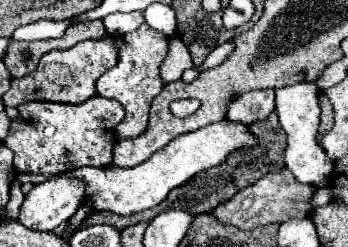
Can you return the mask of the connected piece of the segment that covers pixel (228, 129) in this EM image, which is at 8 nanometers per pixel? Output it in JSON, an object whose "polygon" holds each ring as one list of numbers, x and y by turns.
{"polygon":[[218,121,210,123,208,127,202,127,192,133,184,133,176,137,172,143,168,143,164,149,156,151,150,159,136,167,126,167,120,169,116,165,108,167,80,167,74,171,68,171,64,175,72,179,84,179,84,203,80,205,90,205,92,211,96,213,116,213,116,215,132,215,150,207,156,207,166,199,166,195,174,189,192,179,196,173,220,165,232,151,252,147,256,145,256,137,248,131,246,125,242,123,232,123,232,121]]}

